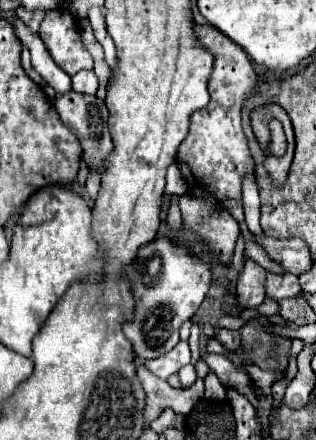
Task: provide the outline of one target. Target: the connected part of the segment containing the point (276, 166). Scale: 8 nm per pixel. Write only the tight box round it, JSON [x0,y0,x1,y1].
[265,110,295,184]

